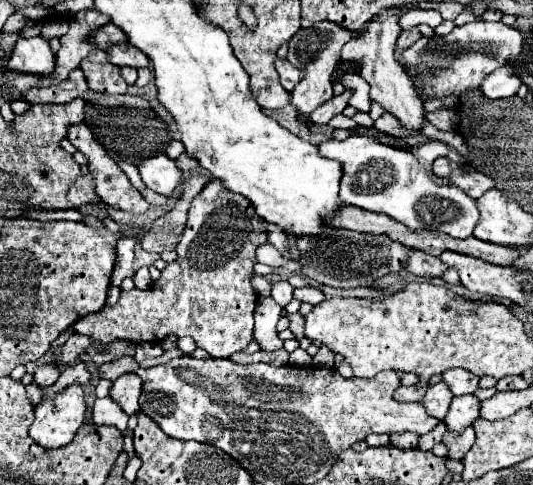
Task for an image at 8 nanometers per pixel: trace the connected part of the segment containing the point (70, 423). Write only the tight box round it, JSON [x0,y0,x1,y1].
[29,383,87,449]

